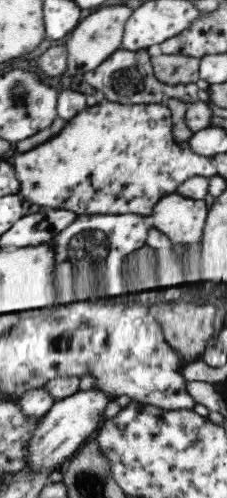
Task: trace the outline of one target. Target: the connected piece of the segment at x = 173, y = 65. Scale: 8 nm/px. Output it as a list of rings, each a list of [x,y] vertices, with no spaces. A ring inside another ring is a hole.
[[[161,54],[152,56],[154,76],[166,84],[196,84],[200,58],[189,55]]]

